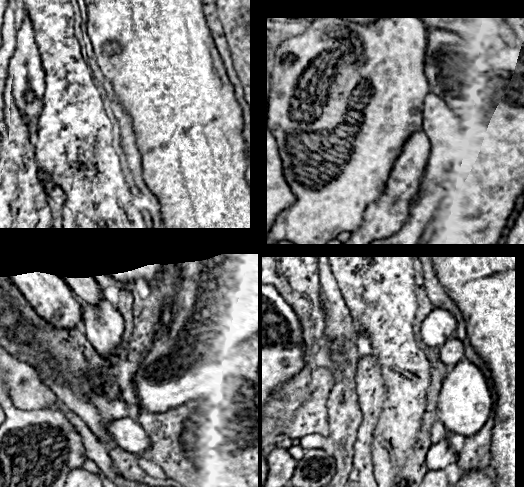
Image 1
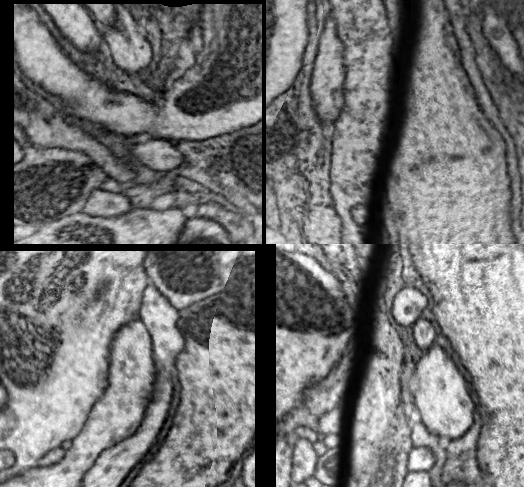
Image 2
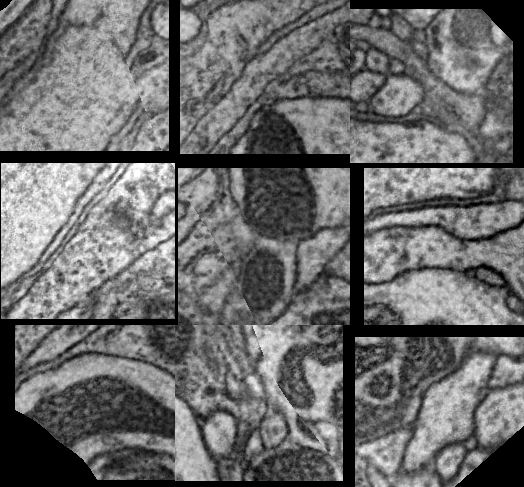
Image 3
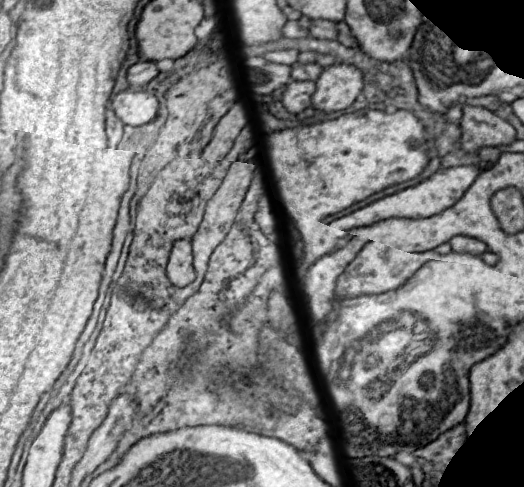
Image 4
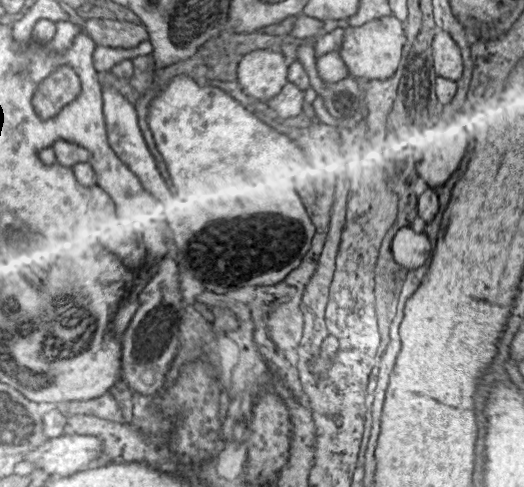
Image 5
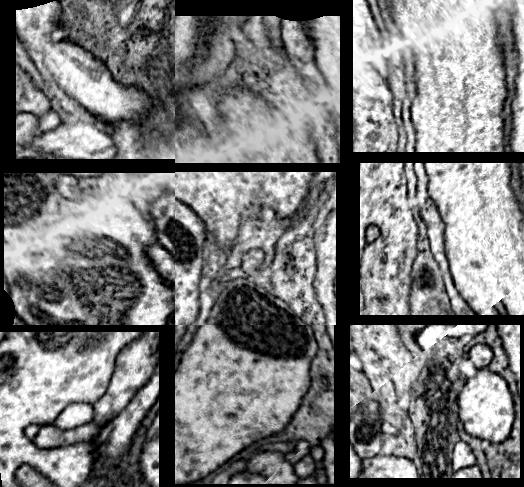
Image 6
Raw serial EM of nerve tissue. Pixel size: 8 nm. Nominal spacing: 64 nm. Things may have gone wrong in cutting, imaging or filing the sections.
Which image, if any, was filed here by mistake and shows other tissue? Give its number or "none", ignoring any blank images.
none

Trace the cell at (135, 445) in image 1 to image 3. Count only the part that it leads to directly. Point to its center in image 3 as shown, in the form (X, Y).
(219, 426)

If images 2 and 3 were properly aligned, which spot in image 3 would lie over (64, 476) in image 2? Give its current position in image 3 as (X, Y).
(497, 252)

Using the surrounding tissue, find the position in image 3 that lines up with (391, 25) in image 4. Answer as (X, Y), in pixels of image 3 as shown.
(470, 51)

